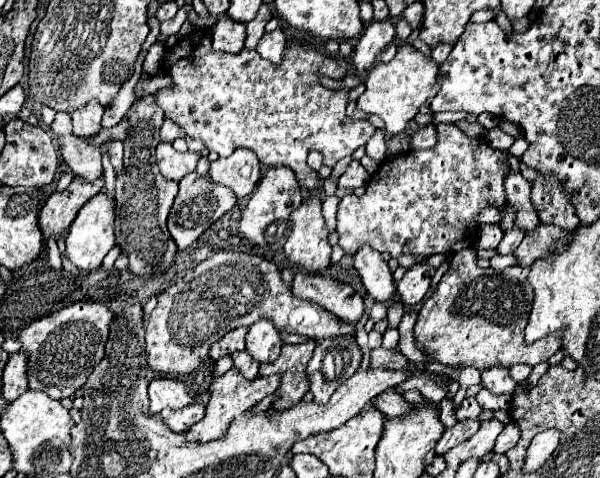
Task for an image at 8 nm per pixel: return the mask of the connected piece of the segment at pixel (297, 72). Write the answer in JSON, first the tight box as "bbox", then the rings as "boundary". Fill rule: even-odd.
{"bbox":[155,29,375,191],"boundary":[[[203,29],[181,37],[163,57],[163,69],[173,77],[171,89],[161,89],[155,93],[159,107],[165,111],[165,117],[171,117],[177,125],[185,129],[185,133],[193,139],[201,139],[209,151],[215,151],[219,157],[229,157],[237,147],[247,147],[255,151],[263,165],[275,167],[285,165],[291,167],[297,175],[297,181],[303,189],[315,191],[321,189],[325,179],[319,177],[307,165],[307,153],[317,149],[323,153],[323,165],[333,167],[339,159],[351,155],[357,147],[365,145],[375,127],[367,121],[355,121],[345,115],[347,91],[345,89],[325,89],[317,75],[329,75],[333,79],[343,79],[349,71],[349,61],[343,57],[329,57],[319,53],[317,49],[309,49],[303,45],[291,45],[285,51],[285,57],[279,67],[265,61],[257,51],[243,49],[239,55],[219,53],[211,47],[211,37]]]}

